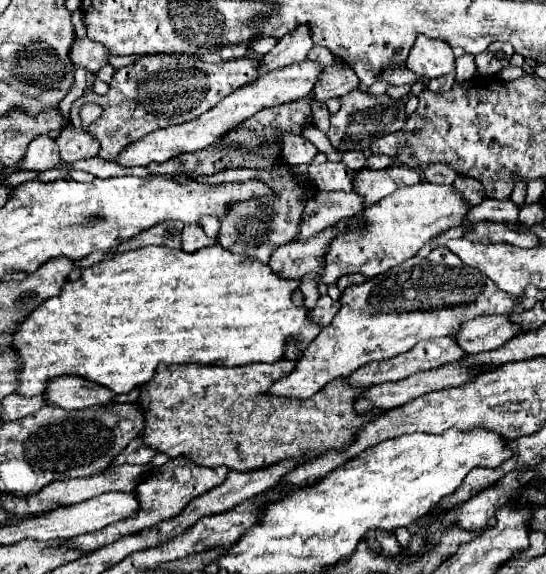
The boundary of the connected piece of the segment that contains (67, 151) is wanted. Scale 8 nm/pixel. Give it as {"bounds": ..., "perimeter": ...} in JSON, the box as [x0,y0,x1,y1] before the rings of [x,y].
{"bounds":[55,126,99,162],"perimeter":[[[67,126],[61,130],[61,134],[55,138],[55,144],[59,146],[59,154],[63,162],[77,162],[83,158],[93,158],[99,152],[99,142],[93,140],[85,130]]]}

